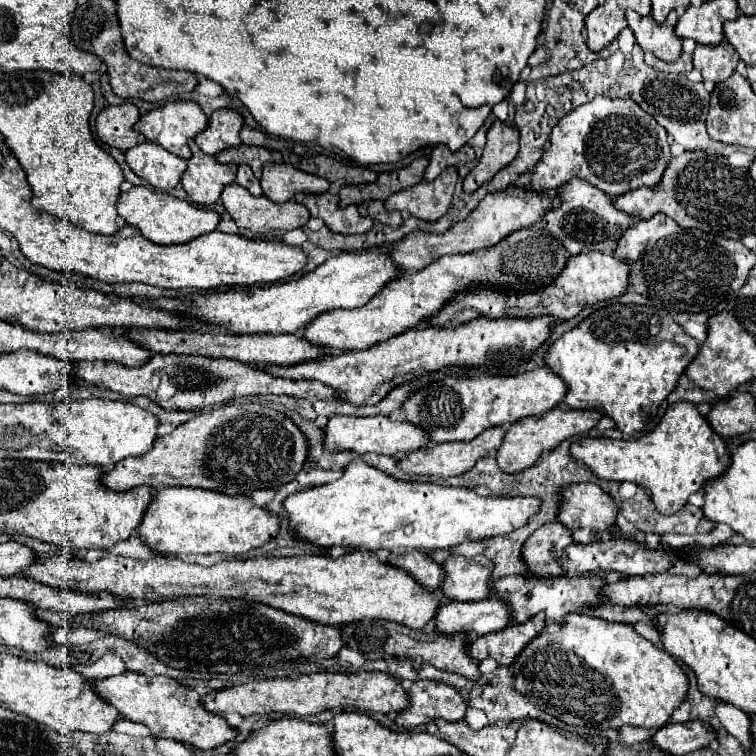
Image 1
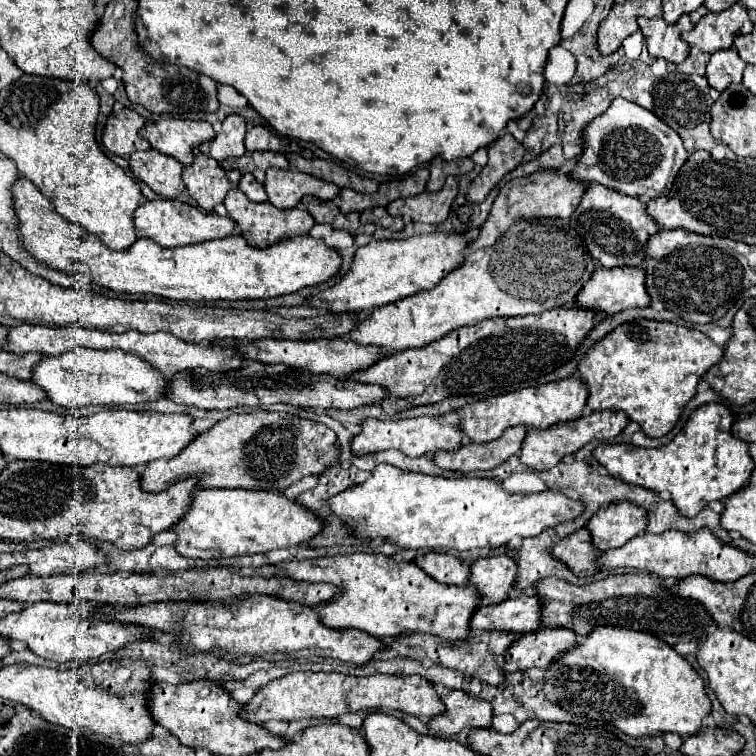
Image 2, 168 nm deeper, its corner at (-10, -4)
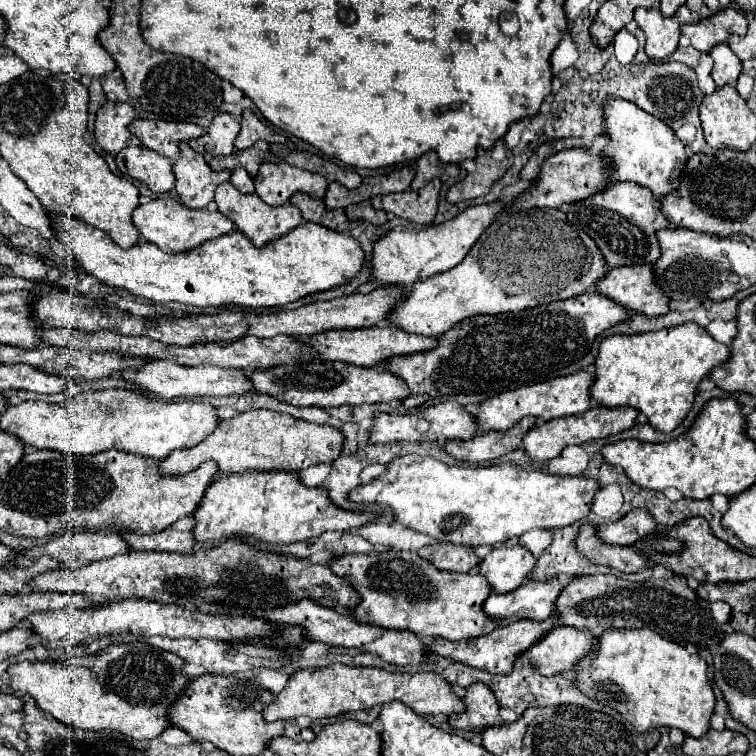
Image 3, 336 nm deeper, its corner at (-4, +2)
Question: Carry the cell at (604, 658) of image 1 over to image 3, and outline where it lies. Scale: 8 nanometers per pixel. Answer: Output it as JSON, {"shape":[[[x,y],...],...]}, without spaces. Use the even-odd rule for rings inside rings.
{"shape":[[[609,628],[597,636],[595,656],[576,665],[575,686],[591,700],[597,700],[625,716],[637,732],[651,728],[679,728],[699,738],[709,730],[715,696],[707,680],[707,662],[689,654],[675,642],[661,638],[649,628]]]}

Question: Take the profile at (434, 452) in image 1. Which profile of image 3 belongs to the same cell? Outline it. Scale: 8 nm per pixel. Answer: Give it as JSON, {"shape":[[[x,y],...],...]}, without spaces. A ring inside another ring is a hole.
{"shape":[[[525,416],[515,428],[503,430],[503,432],[481,432],[469,440],[453,440],[447,442],[443,448],[449,456],[461,462],[469,464],[483,464],[489,460],[495,460],[515,448],[519,448],[523,442],[523,434],[535,424],[533,416]]]}

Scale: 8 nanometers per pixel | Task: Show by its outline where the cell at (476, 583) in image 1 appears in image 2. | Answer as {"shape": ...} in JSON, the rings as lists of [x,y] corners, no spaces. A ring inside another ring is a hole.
{"shape":[[[493,556],[477,560],[471,566],[469,584],[477,586],[481,604],[499,604],[507,600],[509,588],[517,578],[517,562],[511,556]]]}

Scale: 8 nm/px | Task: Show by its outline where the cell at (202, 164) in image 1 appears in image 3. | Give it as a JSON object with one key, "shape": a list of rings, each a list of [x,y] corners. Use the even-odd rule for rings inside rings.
{"shape":[[[181,142],[181,156],[173,164],[173,174],[177,178],[175,190],[181,202],[189,208],[205,208],[213,200],[217,186],[231,176],[229,170],[213,172],[205,158],[191,150],[187,142]]]}

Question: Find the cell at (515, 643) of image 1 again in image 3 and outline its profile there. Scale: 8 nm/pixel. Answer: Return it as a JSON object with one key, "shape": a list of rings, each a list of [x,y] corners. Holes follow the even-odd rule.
{"shape":[[[555,626],[529,650],[521,654],[533,668],[545,676],[573,670],[573,666],[595,650],[595,636],[585,628]]]}

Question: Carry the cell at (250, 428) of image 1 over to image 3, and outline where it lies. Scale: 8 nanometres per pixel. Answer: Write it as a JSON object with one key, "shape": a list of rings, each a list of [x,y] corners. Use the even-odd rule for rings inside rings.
{"shape":[[[247,410],[229,420],[221,420],[215,432],[197,446],[187,450],[173,450],[165,460],[159,462],[159,470],[163,476],[177,476],[195,470],[205,460],[213,460],[217,462],[221,474],[275,470],[299,472],[315,464],[331,464],[339,456],[341,444],[341,432],[331,426],[317,426],[275,410]]]}

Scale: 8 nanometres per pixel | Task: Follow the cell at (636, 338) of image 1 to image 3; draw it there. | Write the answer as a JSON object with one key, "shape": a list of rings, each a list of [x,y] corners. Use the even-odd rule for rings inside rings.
{"shape":[[[685,322],[681,326],[663,328],[655,332],[641,334],[613,334],[599,344],[599,354],[595,358],[595,380],[591,386],[591,398],[599,406],[631,406],[643,412],[649,424],[659,432],[671,432],[691,410],[697,384],[707,376],[707,372],[729,358],[729,346],[717,342],[707,334],[705,328],[695,322]]]}

